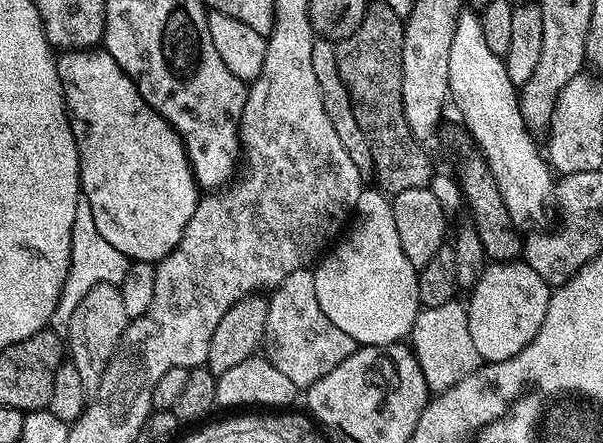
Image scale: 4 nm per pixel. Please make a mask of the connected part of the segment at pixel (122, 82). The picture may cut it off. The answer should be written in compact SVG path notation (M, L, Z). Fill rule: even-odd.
M95 46L85 50L63 51L57 57L57 61L62 93L66 96L66 111L70 118L70 129L76 138L76 146L78 147L82 196L84 197L85 207L92 210L96 230L100 230L100 234L104 234L104 239L112 242L112 246L116 246L116 250L120 250L120 254L129 256L131 261L148 260L157 262L162 260L180 242L180 238L184 234L184 226L188 226L188 218L192 218L200 199L200 189L198 183L194 180L194 171L190 168L190 159L186 156L186 145L182 143L182 137L159 112L152 110L148 106L148 102L144 102L144 98L138 93L138 88L130 81L128 73L118 65L116 58L112 58L101 47Z

